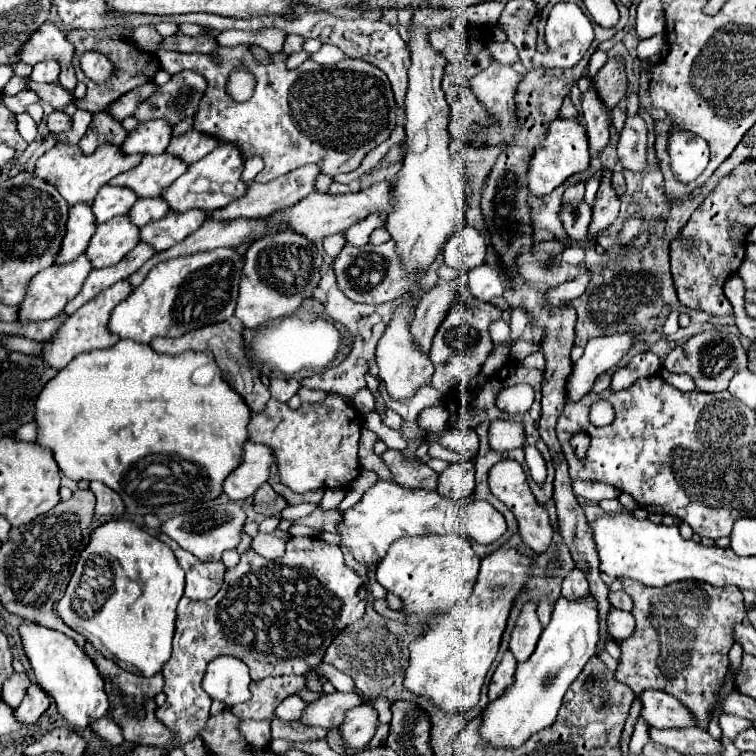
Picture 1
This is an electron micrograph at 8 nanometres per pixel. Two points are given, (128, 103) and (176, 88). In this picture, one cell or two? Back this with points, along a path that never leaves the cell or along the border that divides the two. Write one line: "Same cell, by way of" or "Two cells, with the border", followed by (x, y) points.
Two cells, with the border (134, 115), (136, 113), (136, 110), (140, 107), (140, 104), (148, 100), (148, 98), (151, 95), (154, 95), (158, 91), (159, 86)

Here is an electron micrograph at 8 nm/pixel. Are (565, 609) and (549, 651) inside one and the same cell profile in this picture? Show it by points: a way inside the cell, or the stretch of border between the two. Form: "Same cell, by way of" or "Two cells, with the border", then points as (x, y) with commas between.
Same cell, by way of (553, 655)

